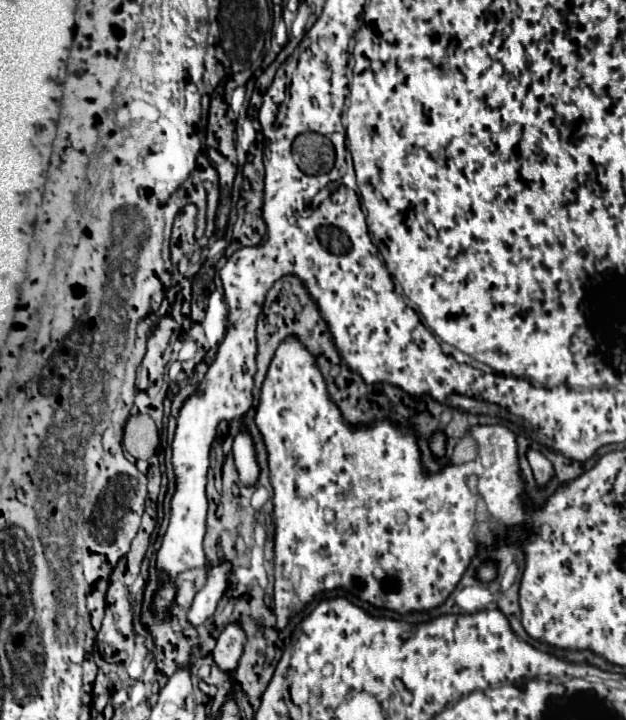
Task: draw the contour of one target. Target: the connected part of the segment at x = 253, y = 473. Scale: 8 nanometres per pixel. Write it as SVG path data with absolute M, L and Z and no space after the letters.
M239 434L239 446L235 448L235 462L239 466L239 476L243 476L243 484L251 486L257 482L259 476L259 466L255 460L255 448L251 442L251 436Z

